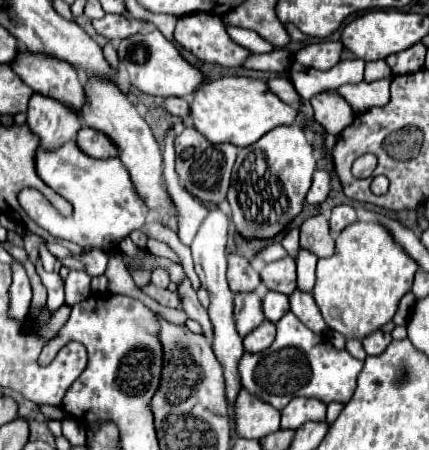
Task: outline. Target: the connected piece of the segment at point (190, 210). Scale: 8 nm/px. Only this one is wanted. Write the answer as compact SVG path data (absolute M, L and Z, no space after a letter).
M175 128L167 130L165 140L163 140L163 176L167 182L167 192L173 200L173 206L177 210L177 234L181 238L183 244L191 244L193 236L197 234L197 224L201 224L201 220L205 218L207 208L201 206L201 202L197 202L193 196L189 196L189 192L181 186L179 176L175 174L175 140L177 132Z

